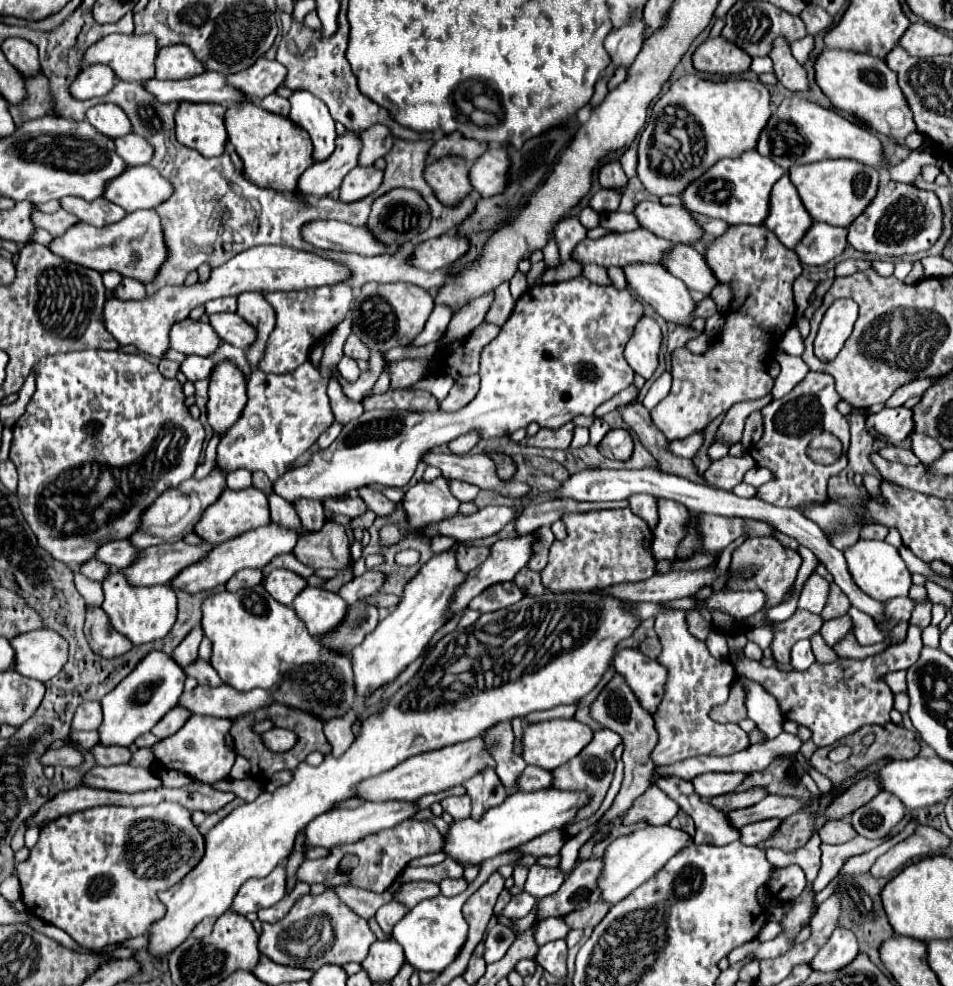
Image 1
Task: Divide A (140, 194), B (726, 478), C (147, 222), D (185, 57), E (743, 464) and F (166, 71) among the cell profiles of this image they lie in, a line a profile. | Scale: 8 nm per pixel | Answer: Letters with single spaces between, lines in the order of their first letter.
A
B E
C
D F

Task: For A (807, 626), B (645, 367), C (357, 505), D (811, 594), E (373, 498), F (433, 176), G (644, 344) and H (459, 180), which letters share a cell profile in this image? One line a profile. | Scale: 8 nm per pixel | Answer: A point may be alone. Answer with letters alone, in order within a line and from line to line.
A
B G
C
D
E
F H

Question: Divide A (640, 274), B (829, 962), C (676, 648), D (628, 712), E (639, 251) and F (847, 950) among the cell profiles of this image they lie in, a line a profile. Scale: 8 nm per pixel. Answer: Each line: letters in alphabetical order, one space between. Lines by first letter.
A
B F
C
D
E

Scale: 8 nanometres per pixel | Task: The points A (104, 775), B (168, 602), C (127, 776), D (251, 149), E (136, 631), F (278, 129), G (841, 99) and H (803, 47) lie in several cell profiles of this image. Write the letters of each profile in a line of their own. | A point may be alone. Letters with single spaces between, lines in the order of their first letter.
A C
B E
D F
G
H

